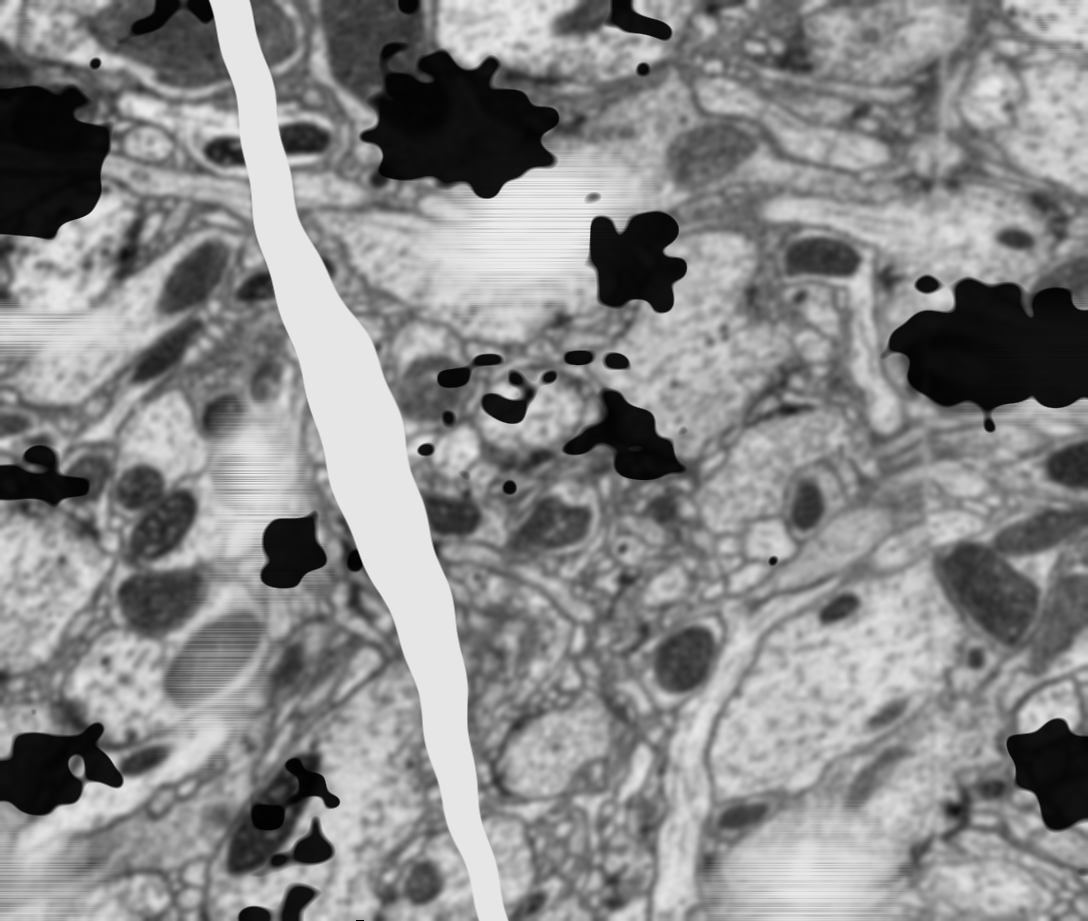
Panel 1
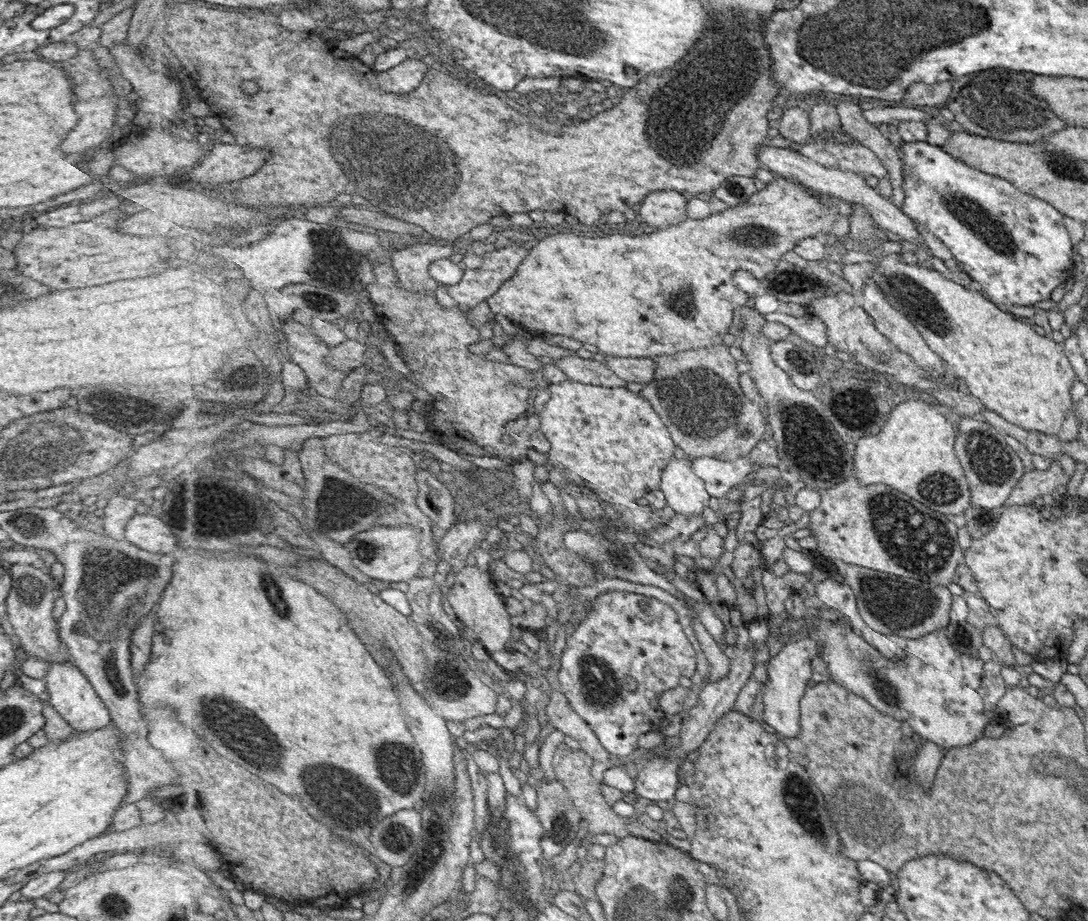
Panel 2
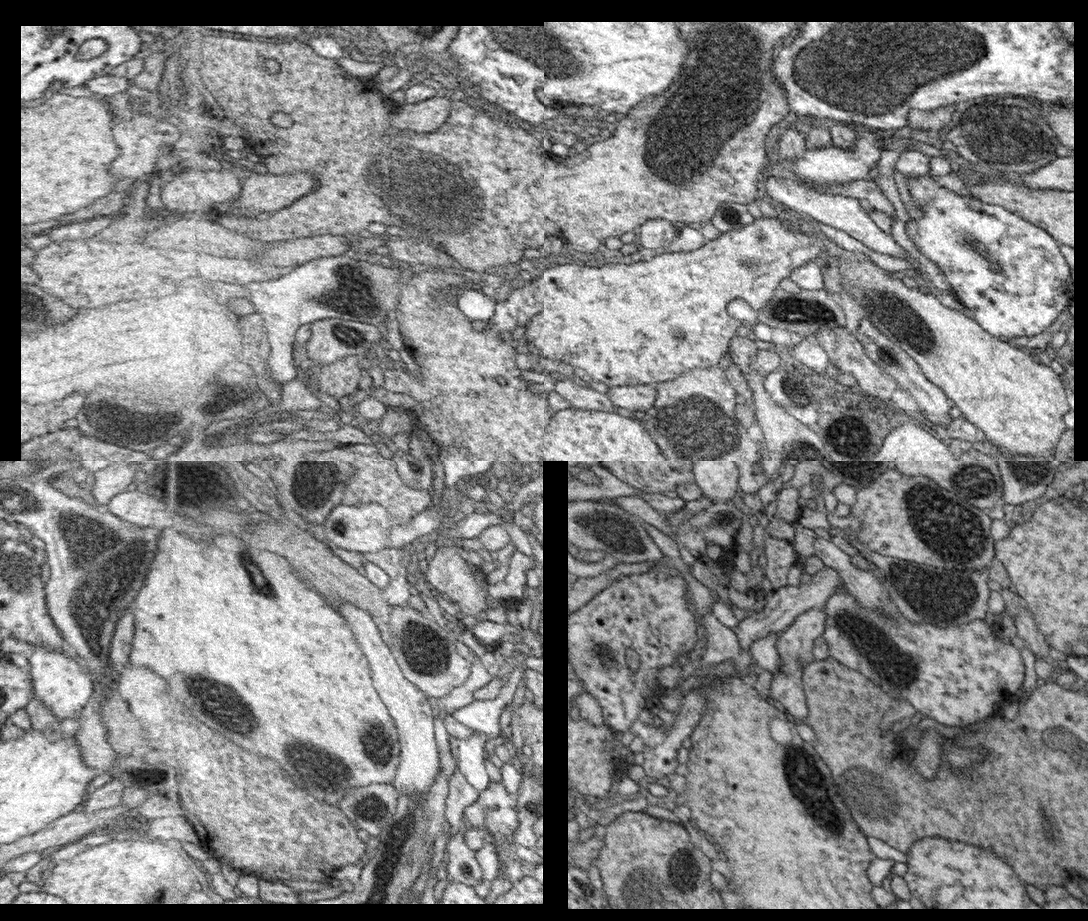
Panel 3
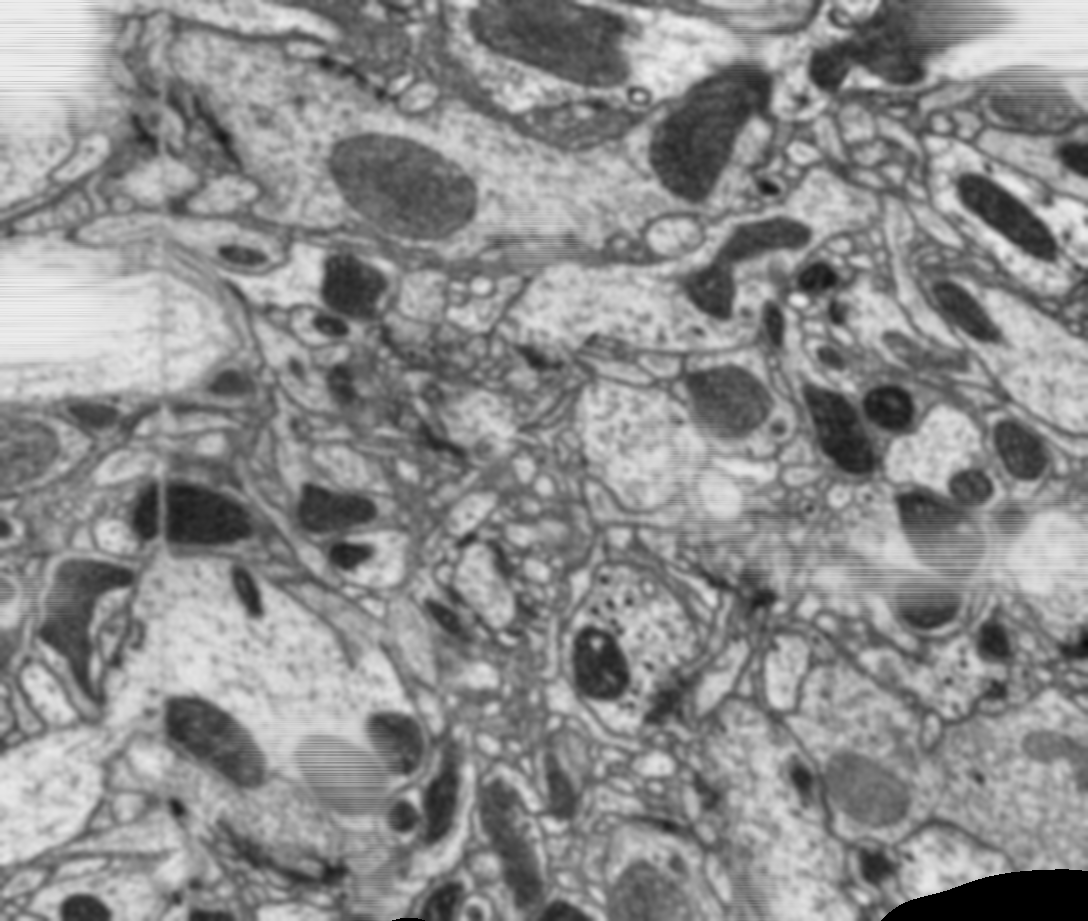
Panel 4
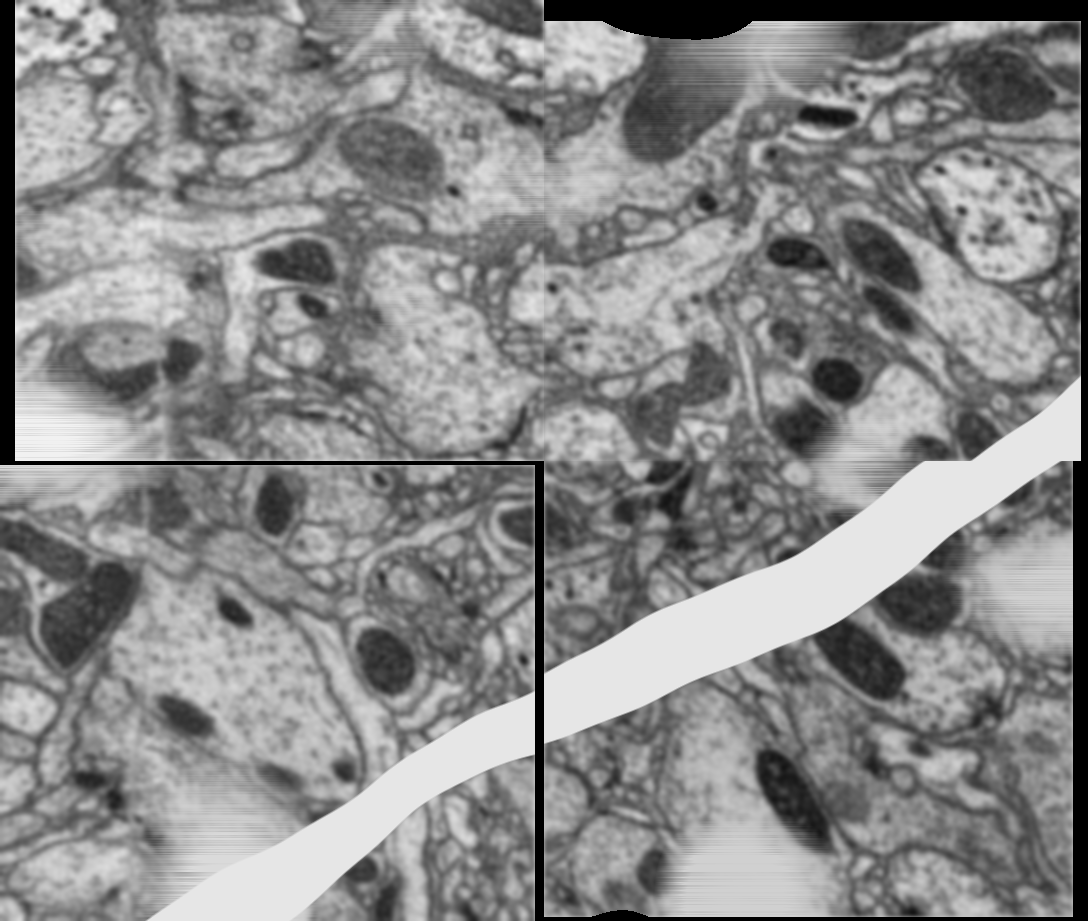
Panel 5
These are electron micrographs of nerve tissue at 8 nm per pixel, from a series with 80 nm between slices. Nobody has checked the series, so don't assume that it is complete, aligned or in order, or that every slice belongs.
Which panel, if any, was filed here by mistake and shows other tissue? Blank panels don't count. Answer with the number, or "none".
none

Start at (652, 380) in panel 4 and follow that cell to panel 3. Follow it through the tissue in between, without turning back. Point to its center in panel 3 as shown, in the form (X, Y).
(584, 399)

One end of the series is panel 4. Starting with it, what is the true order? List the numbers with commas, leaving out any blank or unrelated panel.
4, 2, 3, 5, 1

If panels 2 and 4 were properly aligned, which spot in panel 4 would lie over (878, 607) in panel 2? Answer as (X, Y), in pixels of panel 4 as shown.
(906, 601)

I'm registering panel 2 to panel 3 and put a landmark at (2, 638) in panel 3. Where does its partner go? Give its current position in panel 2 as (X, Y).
(20, 664)

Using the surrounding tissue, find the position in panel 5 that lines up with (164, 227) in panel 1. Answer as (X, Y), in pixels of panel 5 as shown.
(898, 194)

